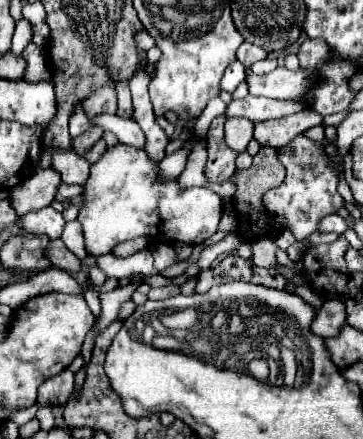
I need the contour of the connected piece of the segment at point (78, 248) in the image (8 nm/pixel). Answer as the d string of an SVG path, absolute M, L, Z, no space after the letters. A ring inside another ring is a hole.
M78 220L66 224L66 228L64 228L64 232L62 232L62 240L64 240L64 244L70 248L70 252L74 252L80 260L86 260L86 258L88 258L86 248L84 248L84 236L82 236L80 222L78 222Z

